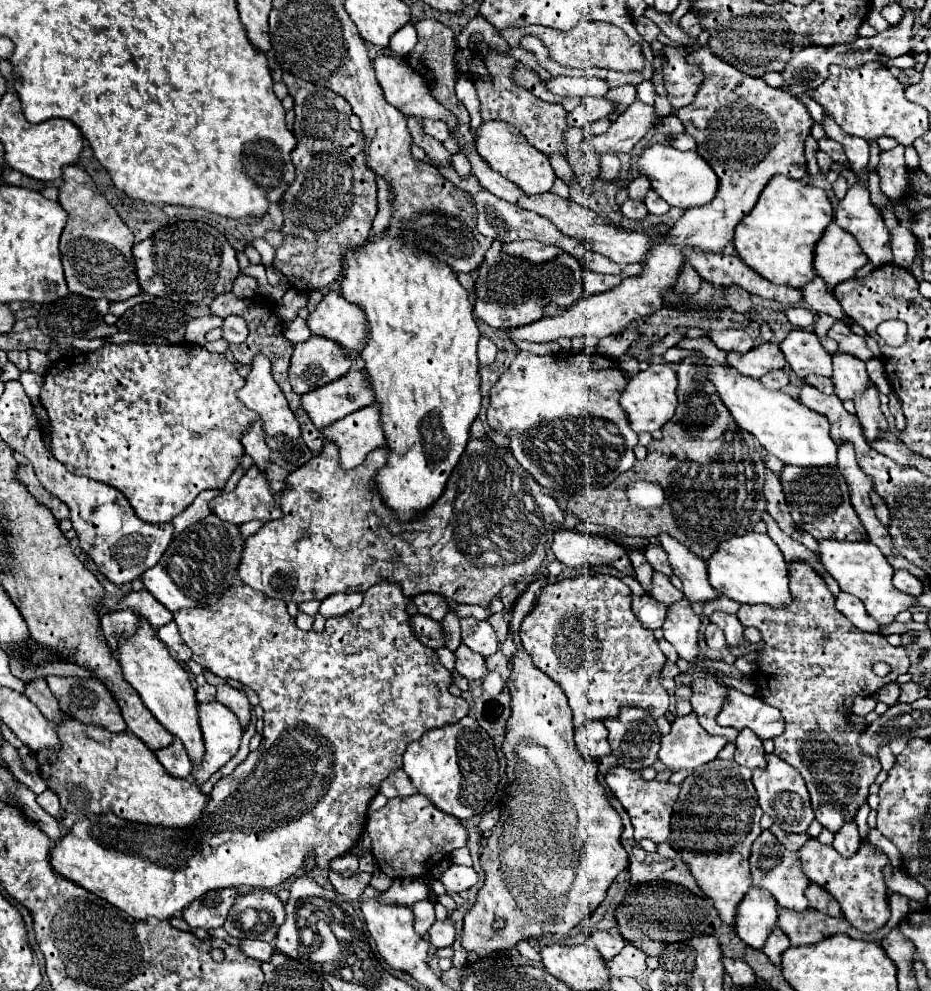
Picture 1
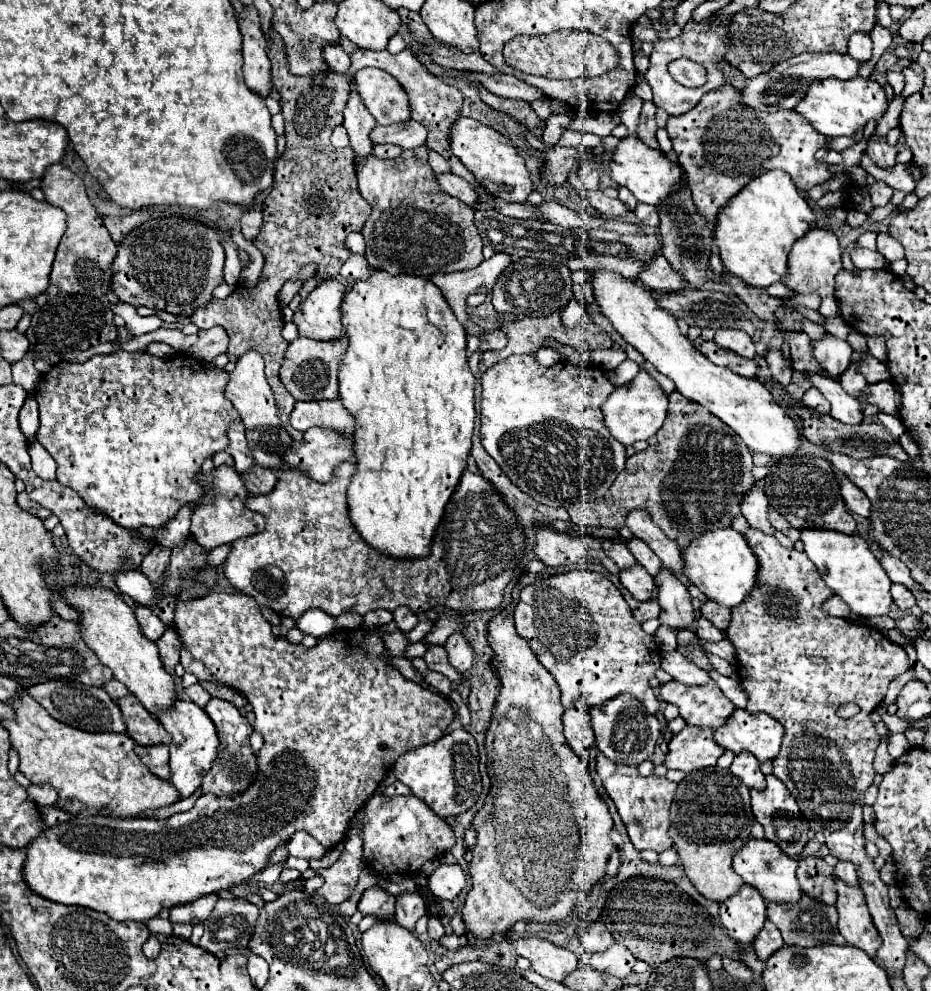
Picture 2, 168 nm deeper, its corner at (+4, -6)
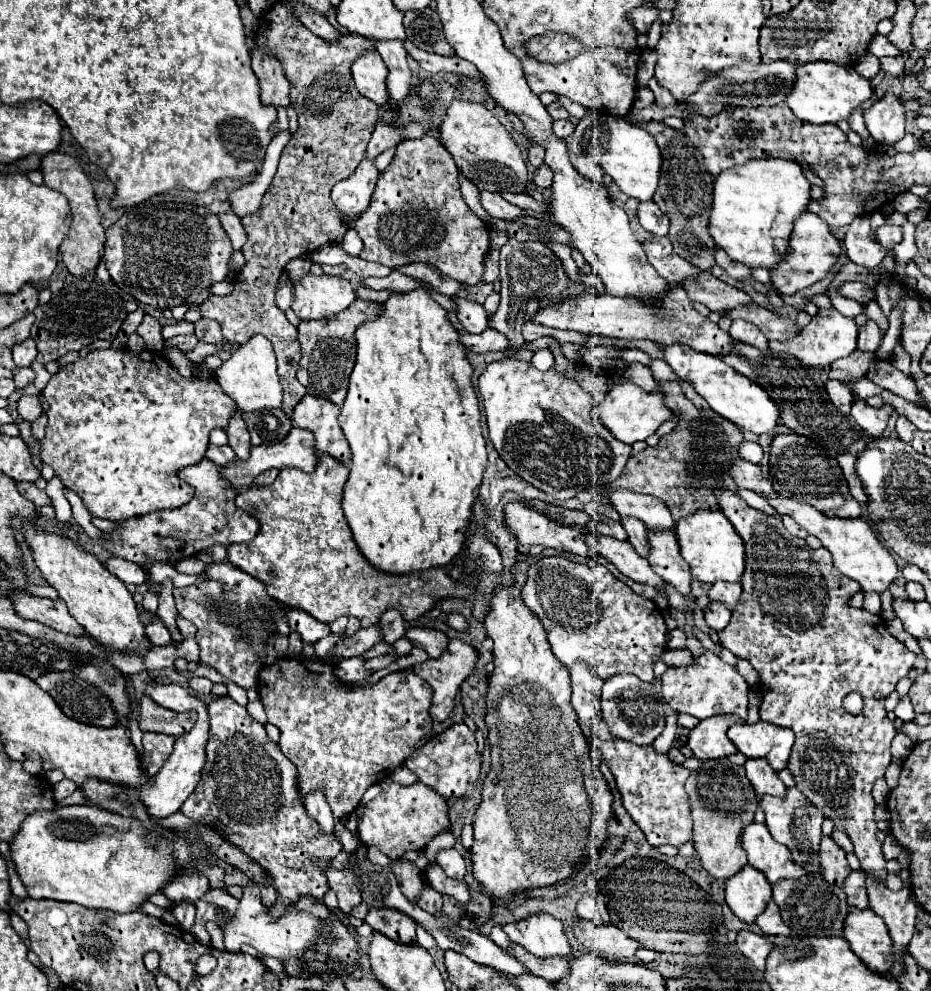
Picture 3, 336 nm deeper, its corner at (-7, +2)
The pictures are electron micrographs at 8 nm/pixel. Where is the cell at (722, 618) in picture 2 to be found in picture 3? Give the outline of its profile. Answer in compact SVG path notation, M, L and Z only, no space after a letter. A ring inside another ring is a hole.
M715 581L713 587L709 589L709 599L711 601L721 601L727 607L735 607L741 595L741 583L725 583L725 581Z

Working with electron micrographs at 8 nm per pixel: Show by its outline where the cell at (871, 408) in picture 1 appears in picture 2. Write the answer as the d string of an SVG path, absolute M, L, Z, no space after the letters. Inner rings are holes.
M852 363L852 365L848 367L848 371L840 377L840 383L842 383L844 391L846 391L850 397L856 397L856 399L860 399L862 393L864 393L864 389L868 387L868 383L864 381L862 373L856 369L854 363Z

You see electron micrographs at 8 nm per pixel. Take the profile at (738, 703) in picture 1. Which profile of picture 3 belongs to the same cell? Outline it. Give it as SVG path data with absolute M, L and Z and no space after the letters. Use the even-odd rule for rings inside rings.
M759 721L755 725L737 723L727 731L733 745L749 759L767 759L775 771L787 769L795 735L789 729Z

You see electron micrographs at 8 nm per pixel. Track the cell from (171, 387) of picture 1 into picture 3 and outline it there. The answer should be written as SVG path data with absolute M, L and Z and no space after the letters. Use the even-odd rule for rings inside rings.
M95 349L89 355L81 357L75 363L69 363L65 367L61 367L47 383L47 387L43 389L43 397L49 401L51 409L47 411L47 427L45 427L45 437L41 441L41 459L45 465L53 467L55 475L61 479L61 483L67 489L73 489L83 505L89 509L89 513L93 517L101 517L101 519L109 519L109 521L119 521L119 519L131 519L131 517L141 517L147 515L151 511L159 511L159 509L177 509L185 503L191 501L191 495L195 493L185 481L181 481L177 477L177 469L187 467L187 465L195 465L205 457L205 449L209 445L209 433L211 429L219 427L225 429L231 415L237 411L235 401L231 401L231 397L227 397L223 393L223 389L219 387L219 383L215 383L215 379L201 379L195 377L191 381L183 379L175 367L171 367L161 353L153 353L153 351L143 351L143 353L131 353L129 349Z

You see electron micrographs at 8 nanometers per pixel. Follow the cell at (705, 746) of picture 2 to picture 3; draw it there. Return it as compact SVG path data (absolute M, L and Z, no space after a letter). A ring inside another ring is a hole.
M719 715L699 721L699 725L691 729L687 741L687 747L693 751L693 757L707 761L723 759L737 753L735 745L727 737L727 729L735 723L741 723L741 719L735 715Z

